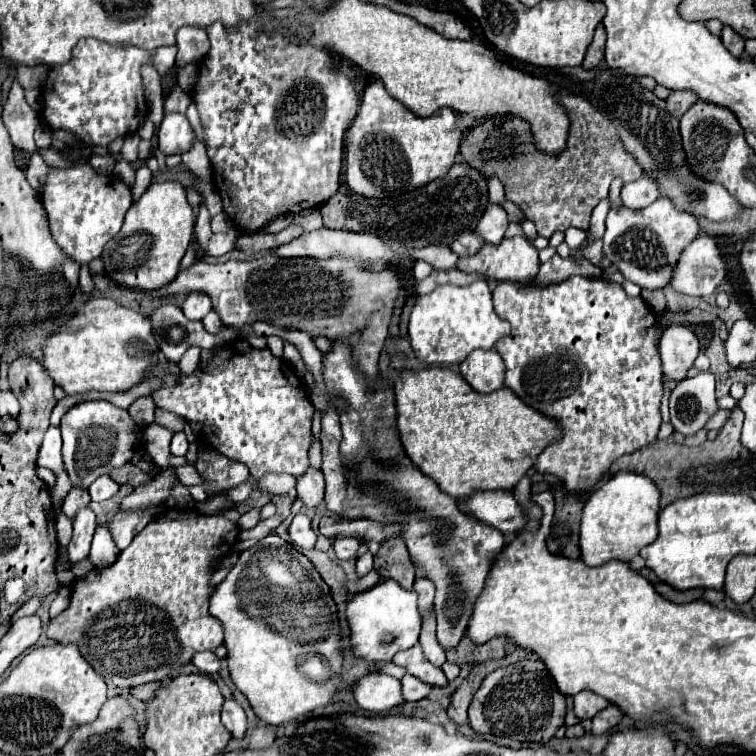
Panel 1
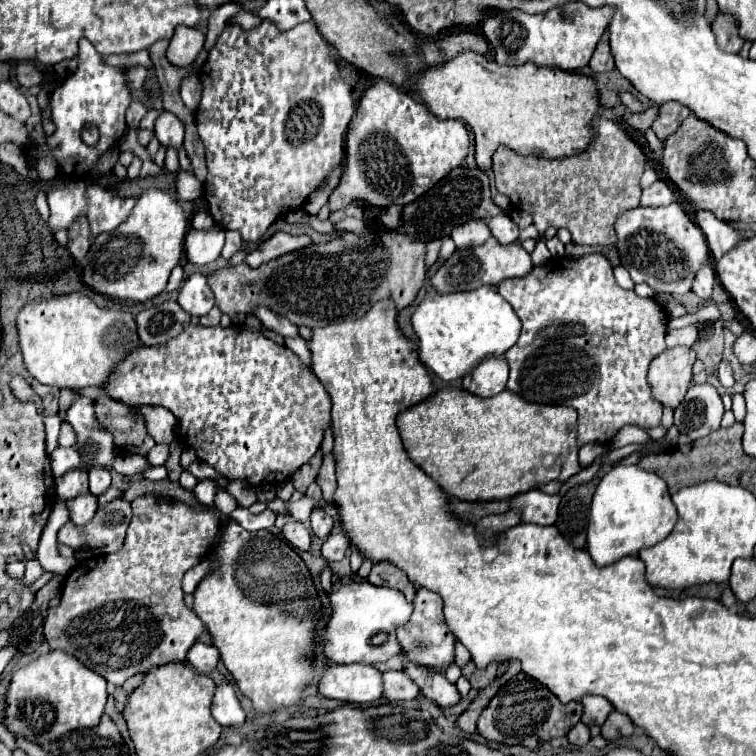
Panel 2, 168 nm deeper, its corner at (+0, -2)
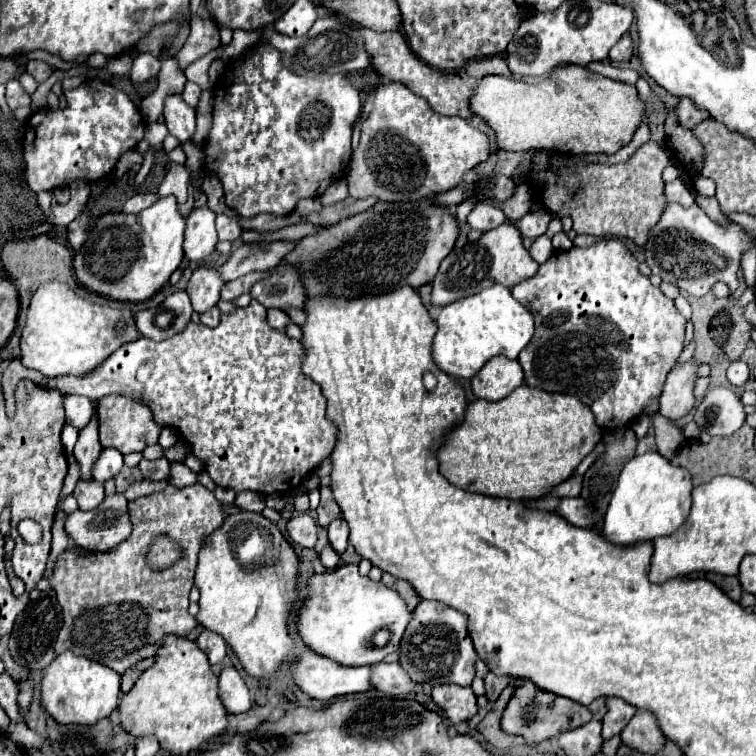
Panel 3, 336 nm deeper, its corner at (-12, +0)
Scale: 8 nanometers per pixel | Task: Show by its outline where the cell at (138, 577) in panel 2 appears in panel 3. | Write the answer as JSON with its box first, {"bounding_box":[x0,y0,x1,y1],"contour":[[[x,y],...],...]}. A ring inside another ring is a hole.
{"bounding_box":[48,482,226,674],"contour":[[[198,482],[186,488],[166,486],[160,492],[136,498],[128,504],[128,514],[132,522],[132,534],[120,546],[108,552],[88,552],[88,554],[74,554],[66,550],[64,554],[58,556],[54,572],[48,578],[52,590],[56,592],[58,604],[62,606],[62,616],[64,616],[64,626],[54,646],[56,654],[72,650],[74,654],[96,660],[116,670],[118,674],[124,674],[124,670],[134,666],[138,660],[154,656],[164,634],[184,636],[198,626],[196,618],[188,614],[188,594],[194,586],[198,550],[202,538],[206,534],[212,534],[226,518],[226,514],[222,512],[222,504],[214,498],[212,492],[208,492]],[[158,534],[168,534],[184,548],[184,556],[172,568],[162,572],[154,572],[146,564],[146,552]]]}

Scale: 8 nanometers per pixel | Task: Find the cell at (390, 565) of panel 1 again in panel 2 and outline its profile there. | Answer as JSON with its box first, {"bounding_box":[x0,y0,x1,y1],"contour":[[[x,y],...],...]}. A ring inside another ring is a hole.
{"bounding_box":[368,562,416,602],"contour":[[[374,562],[368,580],[374,586],[388,586],[388,588],[396,588],[396,590],[404,592],[404,596],[406,596],[408,602],[414,600],[414,594],[416,594],[414,584],[408,580],[408,576],[406,576],[404,570],[396,568],[390,562]]]}

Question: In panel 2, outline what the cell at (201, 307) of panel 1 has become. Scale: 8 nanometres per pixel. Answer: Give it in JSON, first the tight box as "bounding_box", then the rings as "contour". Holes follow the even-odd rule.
{"bounding_box":[178,274,214,316],"contour":[[[202,274],[190,276],[184,282],[184,286],[182,286],[180,294],[178,294],[178,304],[190,316],[208,314],[210,308],[214,306],[214,296],[210,294],[210,286],[206,284],[206,276],[202,276]]]}

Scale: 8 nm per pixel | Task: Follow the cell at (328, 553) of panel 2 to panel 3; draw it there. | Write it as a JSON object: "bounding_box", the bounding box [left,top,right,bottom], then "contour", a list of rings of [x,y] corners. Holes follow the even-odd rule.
{"bounding_box":[320,544,340,568],"contour":[[[328,544],[328,546],[324,546],[324,550],[320,552],[320,562],[324,564],[324,568],[336,568],[338,566],[338,562],[340,562],[340,556],[338,556],[338,552],[336,550],[332,550],[332,546]]]}

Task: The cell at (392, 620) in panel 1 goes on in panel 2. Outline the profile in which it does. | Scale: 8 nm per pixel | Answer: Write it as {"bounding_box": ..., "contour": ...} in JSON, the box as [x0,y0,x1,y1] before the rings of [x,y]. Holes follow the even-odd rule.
{"bounding_box":[324,580,414,664],"contour":[[[354,580],[350,584],[334,582],[330,592],[332,618],[326,628],[324,654],[334,664],[376,664],[400,654],[396,628],[404,626],[412,614],[414,604],[404,600],[402,592],[394,588],[380,588],[368,580]]]}

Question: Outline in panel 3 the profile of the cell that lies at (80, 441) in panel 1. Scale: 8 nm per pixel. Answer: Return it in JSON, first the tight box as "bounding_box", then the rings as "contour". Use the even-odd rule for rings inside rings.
{"bounding_box":[64,396,94,428],"contour":[[[64,396],[64,410],[66,410],[66,422],[76,426],[76,428],[84,428],[88,424],[88,420],[92,418],[94,412],[94,404],[84,398],[84,396]]]}

